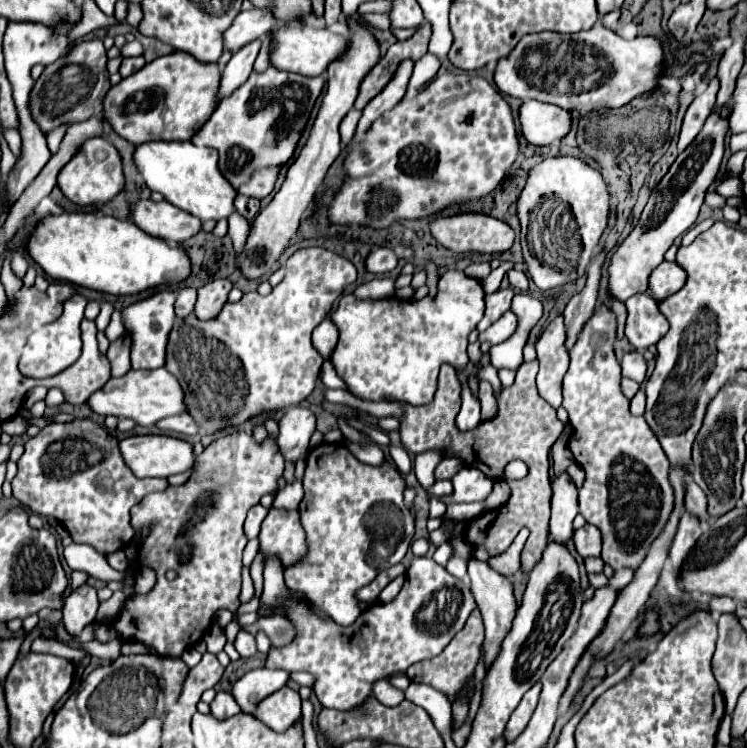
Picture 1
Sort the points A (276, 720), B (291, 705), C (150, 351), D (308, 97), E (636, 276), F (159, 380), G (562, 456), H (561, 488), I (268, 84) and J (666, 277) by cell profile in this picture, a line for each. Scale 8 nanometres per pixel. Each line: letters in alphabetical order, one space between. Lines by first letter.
A B
C
D I
E
F
G
H
J

